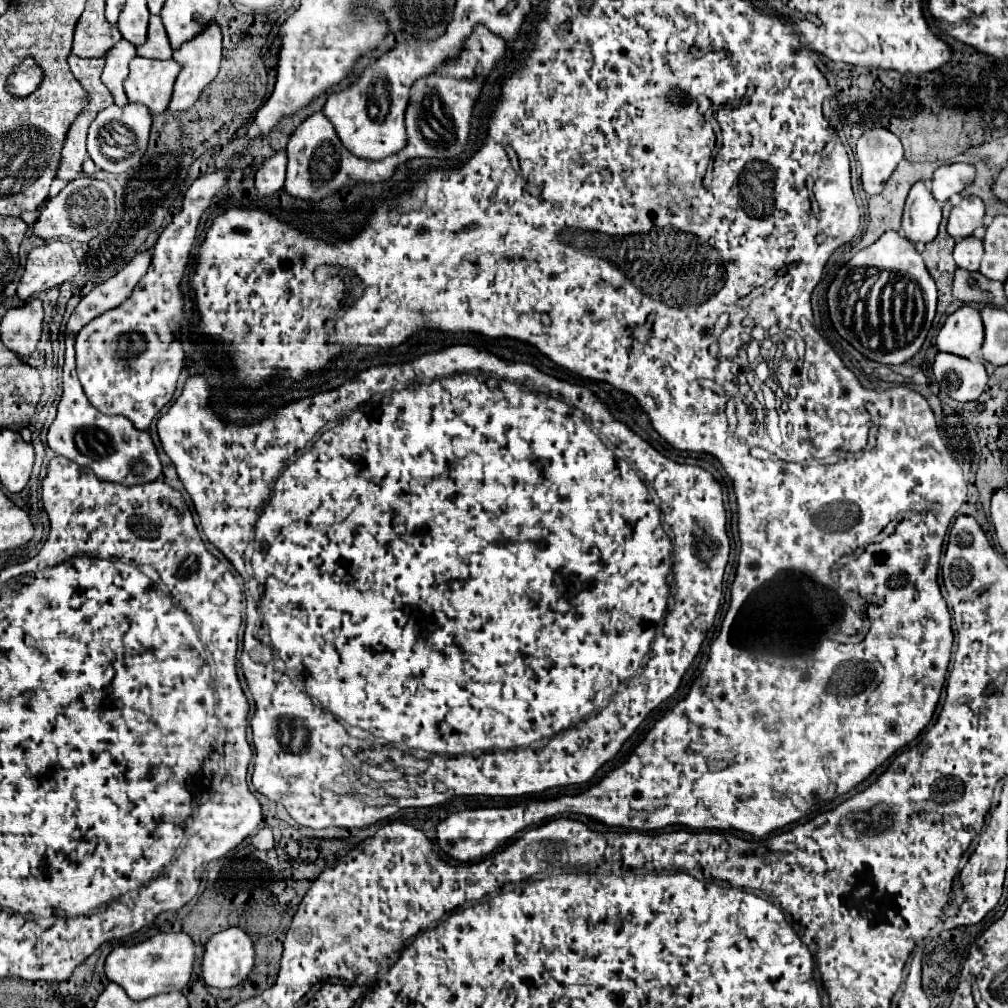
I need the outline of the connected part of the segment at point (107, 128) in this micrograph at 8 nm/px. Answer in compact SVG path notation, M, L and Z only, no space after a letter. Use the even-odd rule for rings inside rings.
M116 105L104 109L94 119L90 133L88 133L88 155L92 161L102 167L102 171L110 173L124 173L130 167L136 167L148 147L148 135L150 135L152 115L144 105L126 105L118 109Z

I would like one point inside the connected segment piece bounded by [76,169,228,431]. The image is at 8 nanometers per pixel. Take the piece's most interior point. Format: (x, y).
(128, 361)

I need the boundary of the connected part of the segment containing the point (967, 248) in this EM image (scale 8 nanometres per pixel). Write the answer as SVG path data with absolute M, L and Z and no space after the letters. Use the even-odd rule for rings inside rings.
M966 237L956 243L954 247L954 261L960 269L966 271L978 271L980 261L982 261L982 241L976 237Z

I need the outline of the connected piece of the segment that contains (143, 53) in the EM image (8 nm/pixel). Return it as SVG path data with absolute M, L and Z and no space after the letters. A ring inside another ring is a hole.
M158 15L150 17L148 41L138 47L138 55L146 59L172 59L172 47Z

